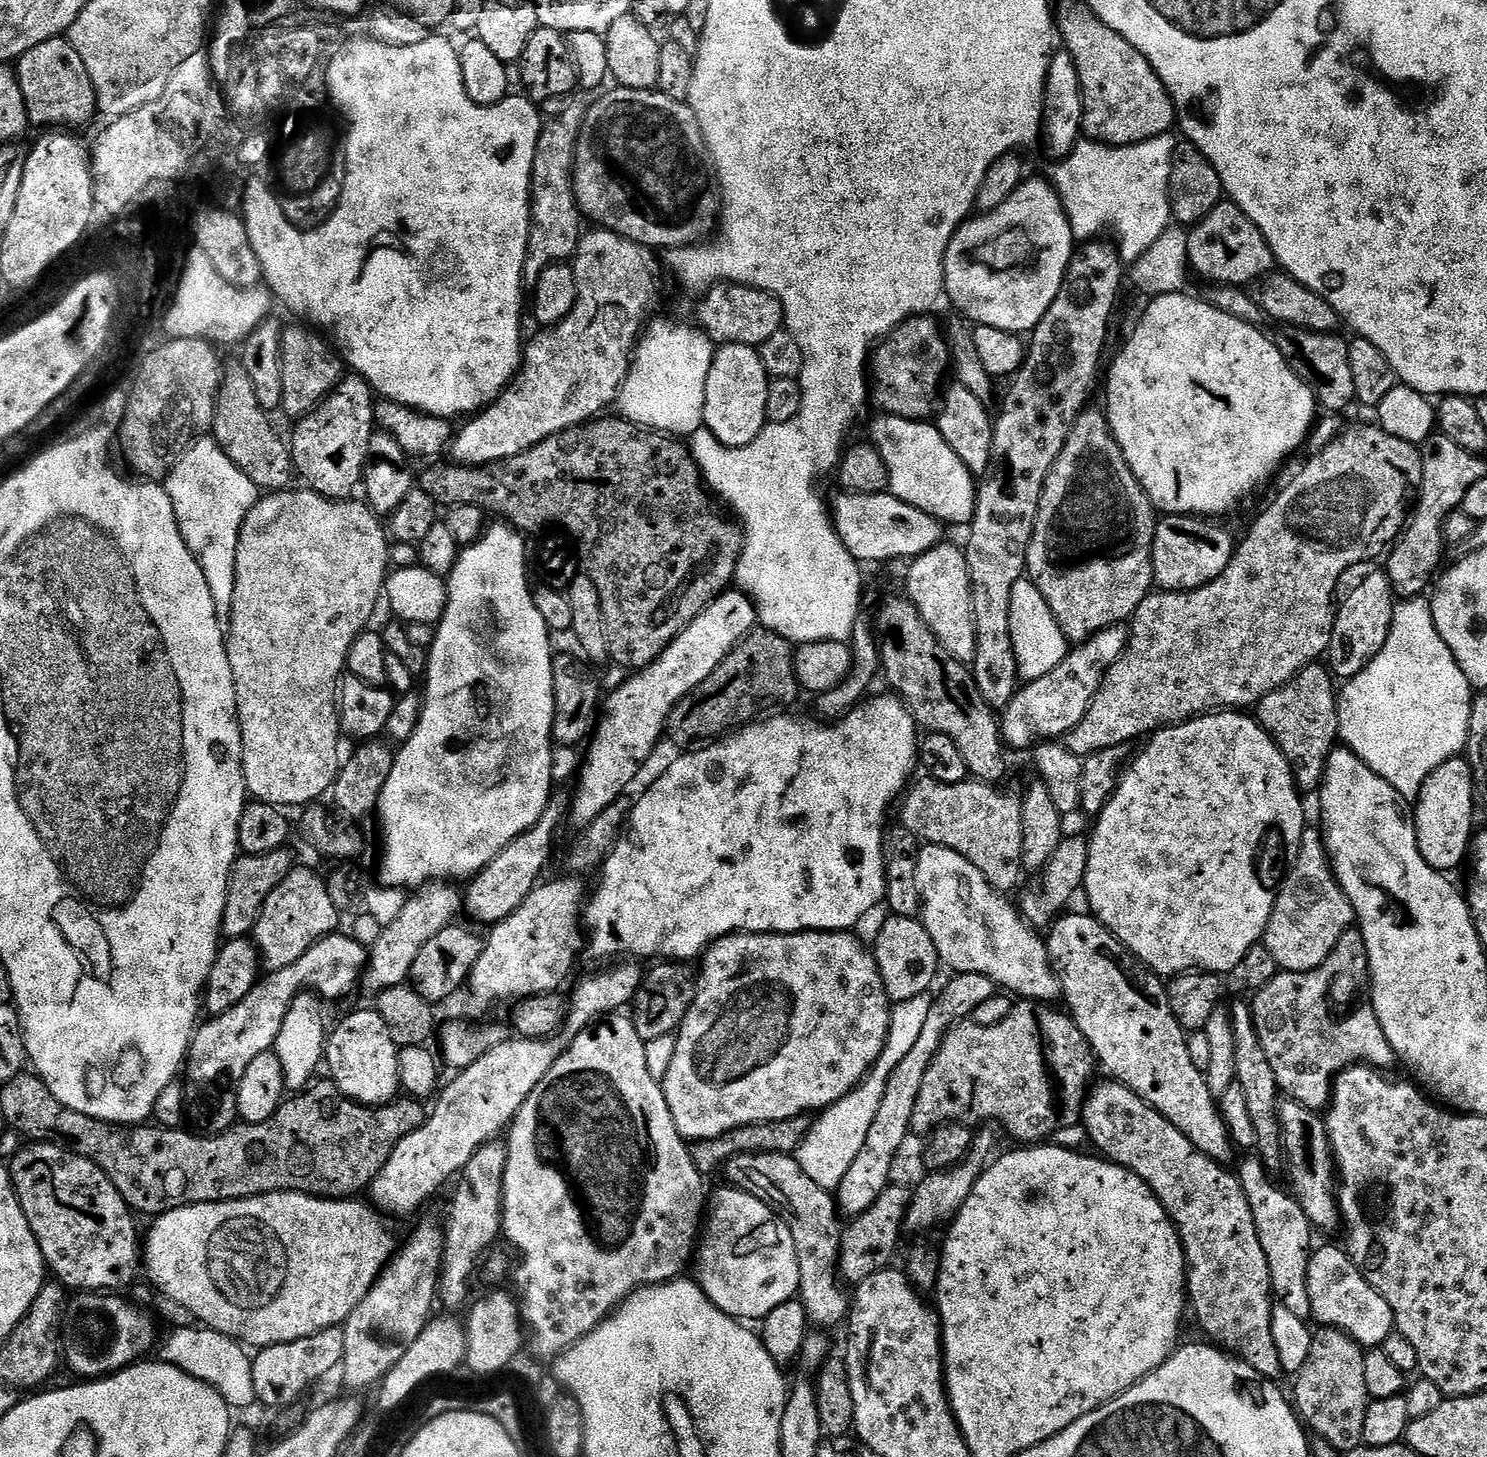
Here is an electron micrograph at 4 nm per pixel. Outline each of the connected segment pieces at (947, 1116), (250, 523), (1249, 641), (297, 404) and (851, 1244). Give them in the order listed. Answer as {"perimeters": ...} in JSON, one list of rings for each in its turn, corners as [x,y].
{"perimeters":[[[[1021,999],[1019,1003],[1013,1007],[1012,1013],[1008,1015],[1001,1024],[995,1024],[989,1028],[983,1028],[975,1022],[961,1022],[956,1027],[946,1033],[944,1040],[940,1043],[938,1054],[930,1062],[930,1066],[926,1070],[926,1078],[922,1078],[922,1090],[918,1090],[918,1102],[914,1102],[914,1114],[912,1115],[912,1132],[919,1134],[931,1134],[937,1128],[950,1123],[962,1124],[965,1126],[980,1126],[983,1120],[993,1120],[996,1124],[1001,1124],[1014,1139],[1020,1140],[1021,1145],[1036,1146],[1047,1136],[1052,1136],[1060,1127],[1065,1124],[1066,1127],[1072,1128],[1081,1123],[1082,1109],[1086,1099],[1086,1093],[1089,1091],[1090,1083],[1088,1079],[1092,1076],[1092,1064],[1094,1068],[1094,1057],[1092,1047],[1086,1042],[1086,1038],[1082,1034],[1082,1030],[1078,1030],[1075,1020],[1067,1011],[1052,1008],[1051,1003],[1037,1002],[1034,1000]]],[[[285,490],[265,495],[257,499],[250,510],[246,522],[240,531],[238,558],[236,559],[236,581],[234,582],[234,602],[232,617],[226,626],[226,643],[230,670],[234,674],[236,687],[236,717],[240,720],[242,734],[242,766],[244,767],[244,787],[252,792],[261,804],[274,804],[281,810],[289,810],[295,804],[308,806],[320,795],[327,793],[336,782],[336,774],[342,767],[340,756],[340,713],[338,711],[338,685],[341,676],[345,675],[350,646],[360,637],[361,632],[369,627],[372,615],[376,612],[376,603],[381,603],[382,593],[390,575],[389,551],[390,537],[382,523],[367,503],[349,502],[347,500],[328,500],[317,492],[303,490],[292,492]]],[[[1379,426],[1352,428],[1347,432],[1348,429],[1328,447],[1319,449],[1315,453],[1316,457],[1277,494],[1276,501],[1253,522],[1248,537],[1241,544],[1239,541],[1238,547],[1232,553],[1232,561],[1218,579],[1192,592],[1156,590],[1140,603],[1130,621],[1127,648],[1124,649],[1120,659],[1104,673],[1104,683],[1100,685],[1096,696],[1092,699],[1087,714],[1079,726],[1066,737],[1066,746],[1075,756],[1083,758],[1107,753],[1109,751],[1107,748],[1116,748],[1127,740],[1138,739],[1139,736],[1147,737],[1151,733],[1160,731],[1161,728],[1171,728],[1173,724],[1185,724],[1187,720],[1196,719],[1198,714],[1211,714],[1217,710],[1251,709],[1263,696],[1278,690],[1284,684],[1289,684],[1303,668],[1317,663],[1327,653],[1338,611],[1336,587],[1339,586],[1340,579],[1351,568],[1356,568],[1359,564],[1368,564],[1371,560],[1378,559],[1380,555],[1381,559],[1389,551],[1390,541],[1401,531],[1408,495],[1411,492],[1413,495],[1414,490],[1420,486],[1421,453],[1413,445],[1386,434]]],[[[285,327],[280,338],[280,369],[282,370],[282,394],[284,395],[282,408],[292,416],[300,416],[296,418],[304,418],[315,413],[342,379],[341,357],[333,351],[329,341],[323,335],[307,327],[304,328]]],[[[889,1183],[888,1187],[861,1216],[855,1217],[852,1224],[843,1229],[840,1237],[840,1262],[838,1272],[849,1285],[861,1284],[870,1274],[889,1267],[896,1256],[900,1244],[900,1232],[905,1231],[904,1219],[912,1202],[912,1189]]]]}

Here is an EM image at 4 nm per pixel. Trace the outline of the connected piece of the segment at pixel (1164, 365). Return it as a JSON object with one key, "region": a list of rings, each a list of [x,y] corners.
{"region":[[[1187,294],[1158,296],[1151,301],[1152,304],[1144,312],[1144,317],[1136,324],[1132,337],[1128,340],[1128,352],[1120,356],[1120,365],[1112,376],[1112,385],[1108,388],[1108,408],[1106,417],[1108,429],[1112,432],[1120,453],[1128,464],[1128,469],[1134,478],[1144,488],[1144,493],[1152,502],[1157,513],[1170,516],[1195,516],[1197,518],[1220,518],[1223,512],[1231,510],[1235,504],[1240,504],[1255,488],[1260,488],[1276,472],[1276,467],[1287,456],[1292,456],[1309,439],[1310,433],[1317,423],[1318,405],[1316,396],[1294,374],[1294,370],[1284,359],[1275,343],[1260,334],[1260,330],[1252,325],[1242,323],[1238,318],[1232,318],[1223,313],[1220,308],[1207,299],[1195,300]]]}

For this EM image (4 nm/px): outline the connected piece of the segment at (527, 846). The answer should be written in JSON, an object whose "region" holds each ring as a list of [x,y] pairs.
{"region":[[[553,793],[542,818],[528,832],[524,832],[489,862],[487,868],[481,868],[471,877],[472,884],[462,896],[462,908],[472,920],[480,924],[495,926],[501,924],[511,913],[525,901],[533,889],[537,887],[542,872],[545,870],[550,854],[554,848],[554,835],[557,834],[562,820],[571,811],[571,795]]]}

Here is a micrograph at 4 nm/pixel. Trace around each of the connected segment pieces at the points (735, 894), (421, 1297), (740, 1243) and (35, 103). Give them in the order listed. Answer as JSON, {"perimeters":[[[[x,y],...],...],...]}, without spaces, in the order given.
{"perimeters":[[[[895,694],[887,695],[888,696],[876,696],[872,701],[869,699],[867,702],[861,703],[859,706],[852,708],[843,718],[837,719],[832,723],[821,722],[819,719],[816,719],[817,721],[803,720],[800,716],[769,715],[767,718],[764,718],[769,718],[769,720],[764,720],[761,724],[759,724],[759,722],[746,724],[743,728],[725,735],[719,742],[712,742],[704,746],[709,746],[709,748],[701,747],[699,750],[692,750],[687,754],[680,754],[680,757],[669,766],[668,773],[666,773],[665,776],[658,777],[657,780],[645,790],[644,797],[633,806],[632,829],[630,829],[624,837],[621,838],[620,836],[619,839],[615,841],[615,844],[612,845],[611,852],[602,865],[604,877],[601,878],[600,885],[596,888],[596,893],[594,893],[593,896],[591,893],[590,899],[587,901],[586,907],[582,912],[583,923],[590,933],[590,939],[586,944],[587,951],[592,951],[600,960],[612,960],[615,956],[624,956],[620,958],[635,958],[640,962],[652,959],[652,961],[655,961],[657,958],[664,962],[692,962],[695,956],[696,959],[703,957],[705,951],[711,948],[722,936],[731,936],[733,934],[791,934],[793,932],[846,932],[855,929],[855,924],[858,923],[863,916],[870,915],[879,904],[881,907],[882,901],[884,900],[884,845],[886,843],[884,823],[888,820],[888,807],[890,807],[892,803],[895,805],[897,801],[905,795],[906,789],[913,779],[912,771],[918,768],[918,737],[916,738],[918,725],[916,720],[909,714],[907,708],[904,706],[903,700],[901,700],[899,696]]],[[[443,1227],[420,1228],[408,1241],[403,1241],[398,1254],[388,1261],[387,1268],[381,1272],[376,1285],[362,1298],[359,1306],[350,1314],[344,1325],[344,1358],[342,1373],[344,1380],[352,1388],[368,1388],[379,1385],[389,1370],[406,1354],[411,1343],[423,1332],[423,1328],[433,1319],[432,1307],[438,1304],[438,1289],[440,1287],[440,1269],[444,1259]]],[[[723,1186],[716,1193],[711,1193],[710,1199],[707,1201],[706,1223],[702,1228],[702,1235],[698,1240],[698,1251],[694,1256],[694,1268],[696,1264],[696,1273],[694,1279],[700,1285],[700,1289],[706,1294],[706,1298],[710,1298],[710,1302],[714,1302],[714,1306],[718,1306],[718,1310],[722,1310],[728,1316],[734,1316],[741,1322],[752,1322],[748,1320],[759,1321],[762,1316],[762,1308],[760,1312],[760,1296],[780,1296],[776,1298],[792,1298],[797,1295],[798,1285],[800,1283],[800,1275],[798,1274],[798,1253],[794,1250],[794,1238],[790,1234],[790,1230],[782,1221],[762,1202],[758,1202],[758,1198],[754,1198],[750,1194],[746,1194],[740,1188],[735,1186]]],[[[67,39],[47,40],[34,46],[15,65],[16,80],[22,90],[22,98],[26,102],[26,114],[29,125],[36,124],[40,130],[76,130],[97,115],[96,95],[90,82],[90,74],[86,74],[86,66],[82,58],[78,58],[78,50],[70,46]]]]}

